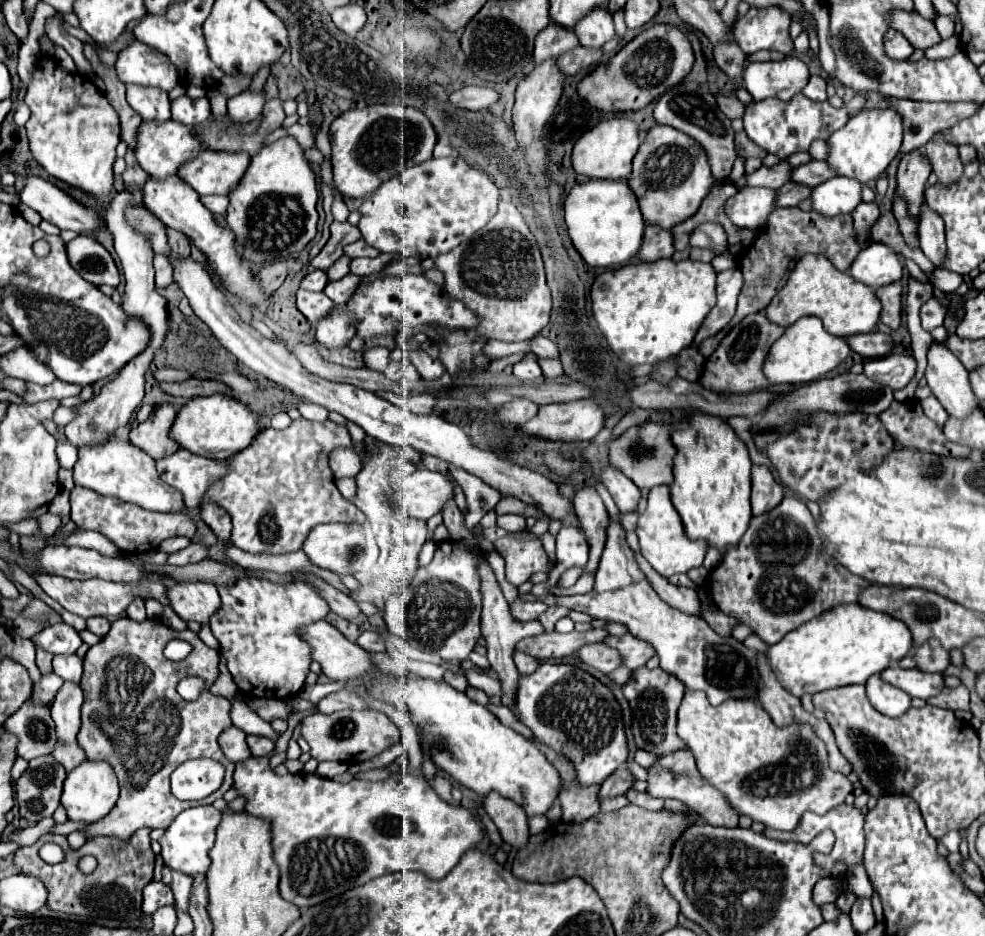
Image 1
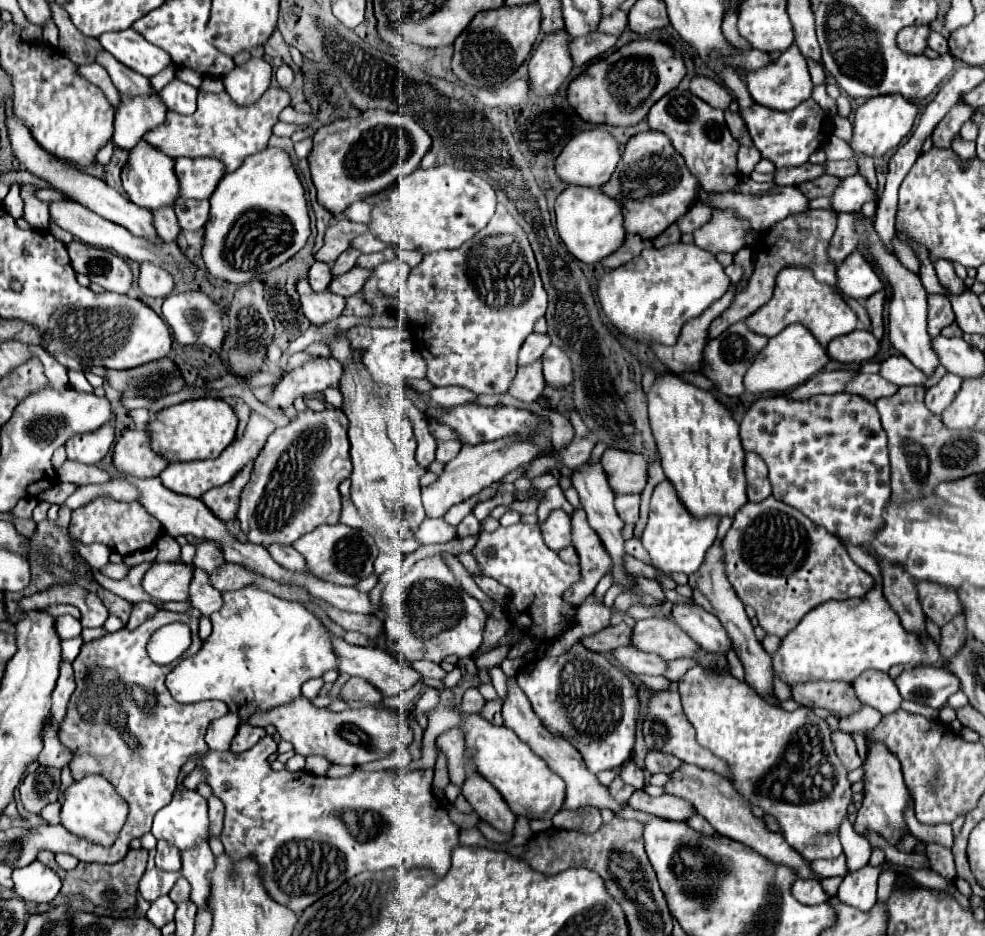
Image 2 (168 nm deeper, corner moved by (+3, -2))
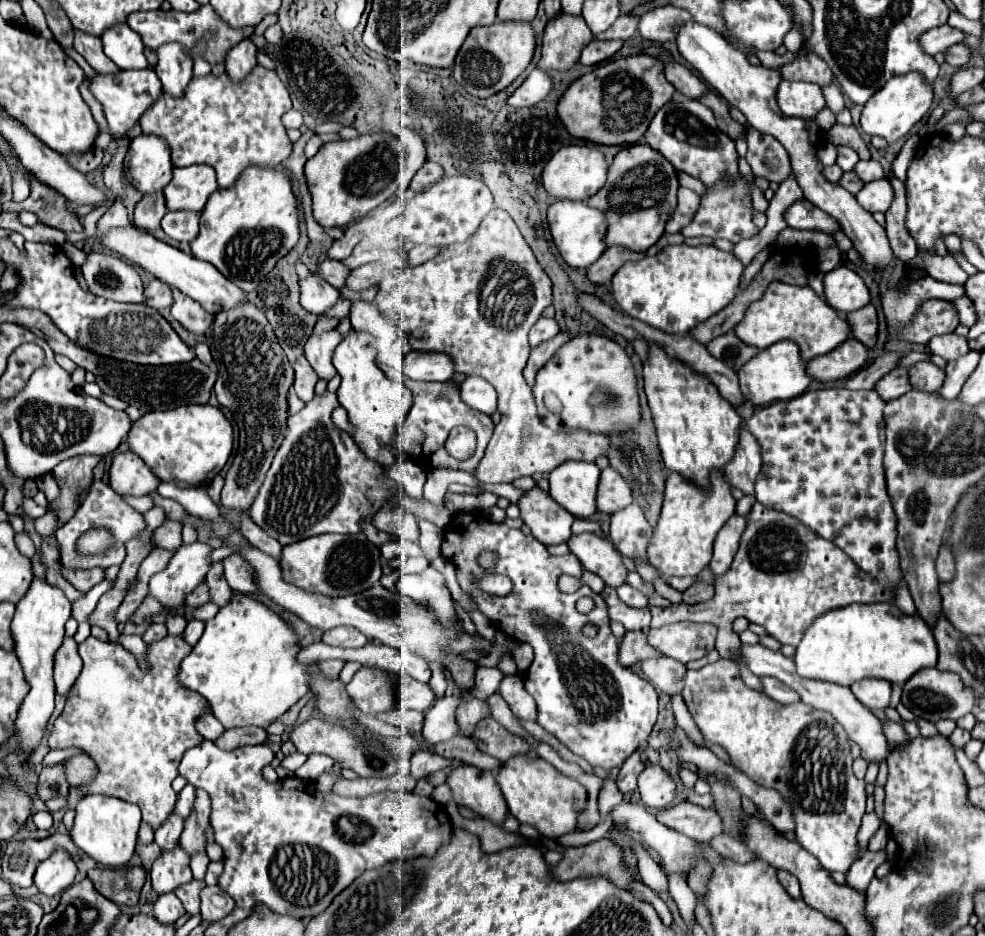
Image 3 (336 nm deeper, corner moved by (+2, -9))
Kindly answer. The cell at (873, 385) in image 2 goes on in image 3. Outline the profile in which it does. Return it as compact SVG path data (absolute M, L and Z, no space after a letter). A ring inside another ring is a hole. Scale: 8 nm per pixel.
M894 369L894 371L890 371L888 375L884 375L878 383L876 383L876 387L874 387L874 391L880 395L880 399L884 399L884 401L888 401L888 399L898 399L900 395L904 395L906 391L910 391L912 387L910 387L910 383L908 383L908 373L906 373L906 369Z

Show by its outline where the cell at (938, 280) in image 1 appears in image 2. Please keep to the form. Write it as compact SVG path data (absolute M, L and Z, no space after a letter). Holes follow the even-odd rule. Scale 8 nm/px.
M895 236L895 238L893 238L893 248L895 248L895 252L897 252L899 260L903 262L903 266L907 266L909 270L913 270L915 273L919 272L919 260L909 245L901 242L899 238Z

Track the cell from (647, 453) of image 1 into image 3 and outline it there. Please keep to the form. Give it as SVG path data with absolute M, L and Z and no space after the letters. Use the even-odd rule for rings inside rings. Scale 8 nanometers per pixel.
M606 467L602 471L600 483L598 483L598 495L596 495L598 511L612 515L614 511L624 509L632 501L634 501L632 491L630 491L628 483L624 483L622 475L618 471L614 471L612 467Z

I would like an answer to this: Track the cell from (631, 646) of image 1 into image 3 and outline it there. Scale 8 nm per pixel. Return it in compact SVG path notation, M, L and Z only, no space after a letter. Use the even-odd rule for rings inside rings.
M680 621L660 629L648 629L646 637L648 643L662 655L688 663L692 659L702 659L714 649L716 627L710 623Z

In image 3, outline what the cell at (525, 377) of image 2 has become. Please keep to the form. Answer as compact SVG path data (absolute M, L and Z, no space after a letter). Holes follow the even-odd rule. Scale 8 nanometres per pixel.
M558 333L554 339L538 345L538 347L530 353L528 365L526 365L526 369L524 369L524 379L526 379L526 383L528 383L530 387L532 387L532 381L534 381L534 377L536 377L536 371L538 371L540 367L544 367L544 363L546 363L548 359L552 359L552 355L554 355L566 341L568 341L568 335L566 335L566 333Z

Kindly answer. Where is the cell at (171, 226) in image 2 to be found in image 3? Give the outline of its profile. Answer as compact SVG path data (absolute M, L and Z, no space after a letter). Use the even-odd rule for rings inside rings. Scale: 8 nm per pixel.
M162 193L144 195L142 201L134 209L134 225L144 231L160 229L160 221L166 213L168 213L168 209L166 209Z

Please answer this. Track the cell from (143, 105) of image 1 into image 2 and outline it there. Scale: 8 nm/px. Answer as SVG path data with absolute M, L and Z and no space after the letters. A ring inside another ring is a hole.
M101 50L97 54L95 62L101 64L109 72L115 88L121 94L127 94L127 96L143 96L143 94L151 92L151 84L149 84L149 80L145 76L141 76L141 74L129 70L127 66L119 64L119 60L115 60L107 50Z

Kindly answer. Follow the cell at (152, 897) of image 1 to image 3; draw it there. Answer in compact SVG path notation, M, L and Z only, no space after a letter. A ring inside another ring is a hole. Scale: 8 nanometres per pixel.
M176 847L176 851L172 853L164 853L160 855L150 871L150 881L152 881L152 889L158 895L164 893L172 893L176 887L192 881L192 871L190 871L190 857Z

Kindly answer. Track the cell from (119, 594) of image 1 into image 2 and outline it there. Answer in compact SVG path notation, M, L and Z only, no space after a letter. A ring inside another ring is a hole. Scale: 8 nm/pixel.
M155 562L143 578L143 588L157 600L181 602L187 600L189 596L191 578L193 578L193 564Z

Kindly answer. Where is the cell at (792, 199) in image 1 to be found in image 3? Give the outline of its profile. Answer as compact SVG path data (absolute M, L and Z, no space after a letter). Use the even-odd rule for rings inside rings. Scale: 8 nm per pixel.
M844 173L844 175L840 177L838 185L840 185L840 187L844 187L846 191L850 191L852 195L856 195L856 193L862 189L862 185L864 185L864 183L862 183L854 173Z

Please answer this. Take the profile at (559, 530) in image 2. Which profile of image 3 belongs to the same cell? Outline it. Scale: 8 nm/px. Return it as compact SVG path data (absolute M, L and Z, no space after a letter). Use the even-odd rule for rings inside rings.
M538 487L526 491L526 495L518 501L518 507L522 521L530 527L530 533L546 547L566 543L572 535L570 525L574 517L564 511L564 507L560 507L546 491Z

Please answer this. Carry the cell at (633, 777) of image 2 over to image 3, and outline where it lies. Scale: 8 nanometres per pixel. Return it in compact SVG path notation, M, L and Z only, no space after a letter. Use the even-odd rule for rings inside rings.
M650 765L638 775L638 793L648 807L664 809L676 799L676 785L664 769Z

